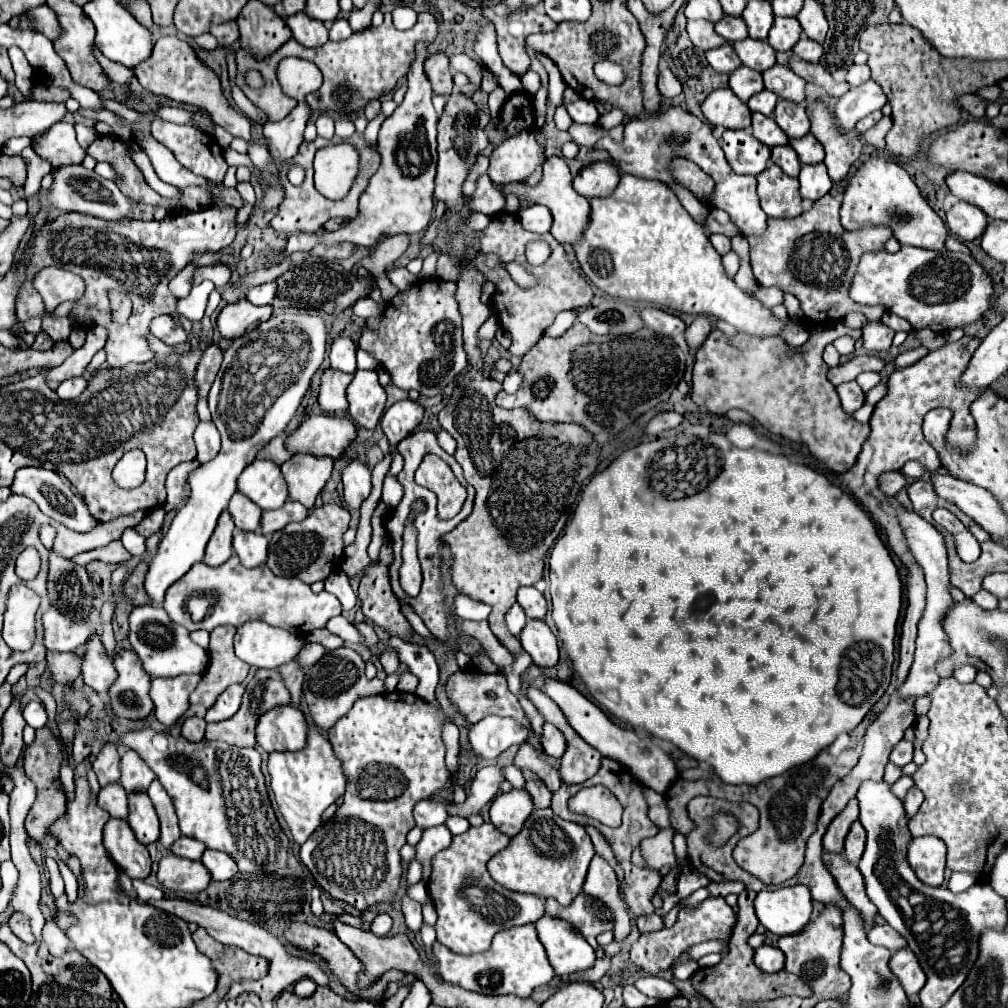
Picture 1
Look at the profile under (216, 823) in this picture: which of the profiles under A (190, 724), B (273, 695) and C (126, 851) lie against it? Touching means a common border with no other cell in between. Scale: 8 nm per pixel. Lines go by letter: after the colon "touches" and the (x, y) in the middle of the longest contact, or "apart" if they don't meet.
A: touches (189, 740)
B: touches (228, 743)
C: apart

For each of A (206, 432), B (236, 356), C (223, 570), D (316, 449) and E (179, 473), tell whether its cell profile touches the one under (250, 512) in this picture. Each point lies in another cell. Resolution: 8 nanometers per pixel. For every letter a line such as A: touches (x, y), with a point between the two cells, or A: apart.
A: apart
B: touches (230, 499)
C: apart
D: apart
E: apart

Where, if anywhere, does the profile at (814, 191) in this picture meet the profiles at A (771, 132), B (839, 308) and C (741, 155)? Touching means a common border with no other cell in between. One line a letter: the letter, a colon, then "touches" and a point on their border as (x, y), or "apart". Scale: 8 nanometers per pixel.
A: apart
B: touches (822, 196)
C: apart

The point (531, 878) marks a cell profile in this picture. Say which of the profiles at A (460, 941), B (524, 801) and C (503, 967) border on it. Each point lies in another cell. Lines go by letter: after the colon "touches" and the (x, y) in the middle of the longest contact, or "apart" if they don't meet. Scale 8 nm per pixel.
A: touches (502, 884)
B: touches (523, 824)
C: apart

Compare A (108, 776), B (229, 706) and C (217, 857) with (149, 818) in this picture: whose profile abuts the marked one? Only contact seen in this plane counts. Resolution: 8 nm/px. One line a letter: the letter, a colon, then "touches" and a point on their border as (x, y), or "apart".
A: apart
B: apart
C: apart

